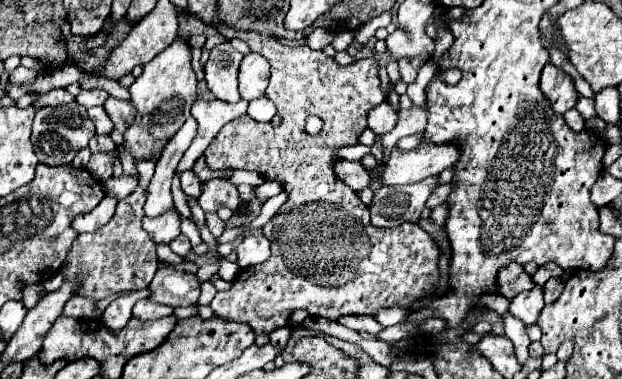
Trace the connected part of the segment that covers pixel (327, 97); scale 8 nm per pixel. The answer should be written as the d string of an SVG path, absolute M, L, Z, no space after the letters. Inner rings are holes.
M220 23L214 27L222 35L226 35L226 39L238 37L252 51L268 59L272 77L266 89L266 97L270 97L270 101L278 107L280 123L258 123L248 115L234 119L214 137L210 147L204 151L206 163L214 171L256 171L264 179L278 181L288 193L288 201L262 227L264 237L272 241L270 259L250 269L242 269L240 275L234 279L230 291L216 293L216 297L212 299L214 315L236 323L248 323L256 335L268 335L270 331L284 327L290 311L294 309L304 309L314 317L338 319L340 315L376 315L376 311L386 307L412 307L416 301L432 297L440 279L440 249L436 247L432 237L418 223L402 223L394 229L374 227L370 223L370 211L360 201L358 193L350 191L350 187L346 187L346 183L340 183L340 179L334 175L336 153L346 145L358 143L360 133L368 127L368 111L378 107L378 103L386 99L380 89L378 61L374 57L368 57L358 59L352 65L340 67L334 63L332 57L326 57L322 51L312 51L308 45L286 47L278 39L254 31L232 31L230 27L222 27ZM310 115L318 115L324 121L320 135L312 137L304 131L306 119Z

